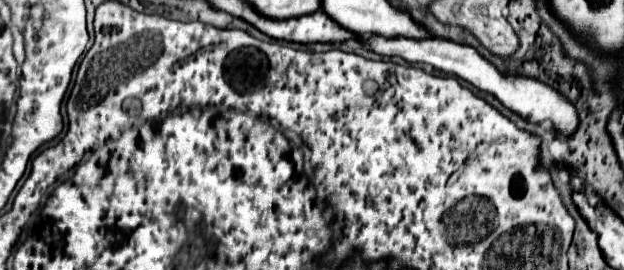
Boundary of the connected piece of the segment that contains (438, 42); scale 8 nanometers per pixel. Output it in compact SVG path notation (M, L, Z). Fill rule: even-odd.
M378 35L360 37L360 43L370 45L370 49L374 53L398 55L398 57L406 59L408 63L426 63L426 65L432 65L434 69L438 69L446 75L456 75L456 77L472 83L476 89L492 93L506 109L514 111L516 115L520 115L528 123L540 125L544 121L550 121L550 125L552 125L550 131L552 131L554 137L570 139L580 127L578 111L576 111L574 103L570 99L566 99L566 95L562 95L554 87L542 83L540 79L530 79L526 75L506 75L506 73L502 73L496 65L492 65L488 59L484 59L470 45L460 45L460 43L454 43L454 41L448 41L448 39L428 39L426 43L410 43L408 39L398 39L398 43L394 43L394 39L378 39Z

